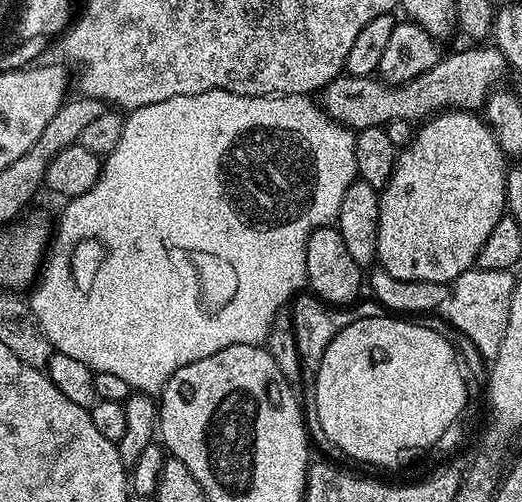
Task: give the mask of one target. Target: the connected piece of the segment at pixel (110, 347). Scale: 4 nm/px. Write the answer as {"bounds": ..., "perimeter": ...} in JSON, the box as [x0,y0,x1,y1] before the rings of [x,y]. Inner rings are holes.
{"bounds":[30,91,357,393],"perimeter":[[[207,91],[197,95],[183,95],[182,97],[170,97],[170,101],[158,101],[158,105],[146,105],[137,111],[128,111],[124,119],[124,128],[120,134],[118,145],[106,157],[100,172],[100,177],[94,189],[90,193],[84,193],[82,197],[67,200],[63,204],[64,212],[60,215],[60,224],[55,224],[54,234],[50,239],[50,246],[46,252],[46,258],[42,264],[42,270],[38,276],[38,282],[31,288],[30,310],[40,332],[48,338],[53,352],[74,357],[82,361],[82,365],[89,367],[96,373],[114,373],[121,381],[126,381],[129,389],[136,393],[159,393],[163,391],[168,378],[182,365],[190,365],[194,361],[202,361],[202,357],[210,357],[210,353],[218,353],[218,349],[226,349],[230,345],[260,345],[268,338],[268,332],[280,310],[291,304],[297,293],[305,290],[308,278],[306,277],[306,245],[310,241],[310,233],[314,233],[319,227],[335,224],[338,213],[342,209],[342,197],[346,197],[346,189],[357,182],[356,154],[354,145],[356,136],[349,128],[330,119],[323,106],[315,103],[312,95],[235,95],[229,91]]]}

